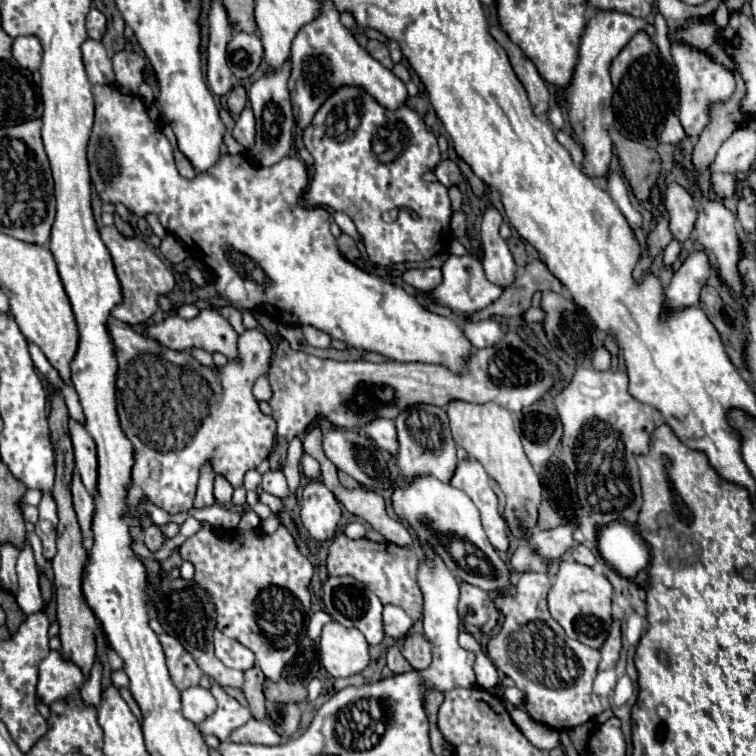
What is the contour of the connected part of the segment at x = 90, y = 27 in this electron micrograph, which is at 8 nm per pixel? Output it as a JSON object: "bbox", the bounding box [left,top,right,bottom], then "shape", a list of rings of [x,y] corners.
{"bbox":[86,8,106,40],"shape":[[[90,8],[88,16],[86,16],[86,30],[88,30],[88,36],[94,38],[94,40],[100,40],[102,34],[104,34],[104,28],[106,28],[106,18],[100,10],[96,8]]]}

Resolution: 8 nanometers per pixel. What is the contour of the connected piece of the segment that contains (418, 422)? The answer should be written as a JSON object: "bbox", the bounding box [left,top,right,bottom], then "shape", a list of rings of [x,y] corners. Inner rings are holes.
{"bbox":[396,404,456,482],"shape":[[[412,404],[398,414],[396,430],[398,430],[398,466],[404,476],[418,476],[418,474],[432,474],[442,482],[452,478],[456,470],[456,444],[452,440],[448,428],[448,416],[444,408],[432,404]]]}

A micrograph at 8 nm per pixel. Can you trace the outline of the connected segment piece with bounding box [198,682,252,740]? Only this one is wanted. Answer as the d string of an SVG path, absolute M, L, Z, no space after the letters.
M212 682L212 696L216 698L218 708L198 726L198 730L202 734L214 734L218 740L230 740L230 734L236 728L244 726L252 714L248 708L240 706L232 696L228 696L216 682Z

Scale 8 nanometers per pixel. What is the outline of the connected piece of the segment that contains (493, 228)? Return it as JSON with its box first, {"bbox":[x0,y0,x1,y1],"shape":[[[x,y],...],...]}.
{"bbox":[480,208,516,288],"shape":[[[488,208],[484,214],[482,232],[480,232],[482,248],[484,248],[482,266],[492,284],[506,288],[516,278],[516,264],[506,240],[498,232],[500,224],[502,224],[502,216],[498,214],[498,210]]]}

